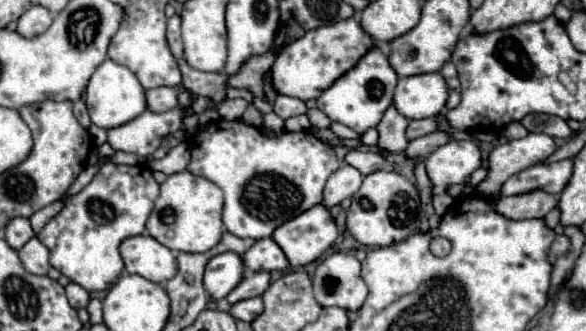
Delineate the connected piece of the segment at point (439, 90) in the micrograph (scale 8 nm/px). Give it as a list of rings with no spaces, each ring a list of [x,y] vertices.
[[[438,72],[400,78],[394,90],[394,106],[408,120],[438,116],[446,98],[448,88]]]

